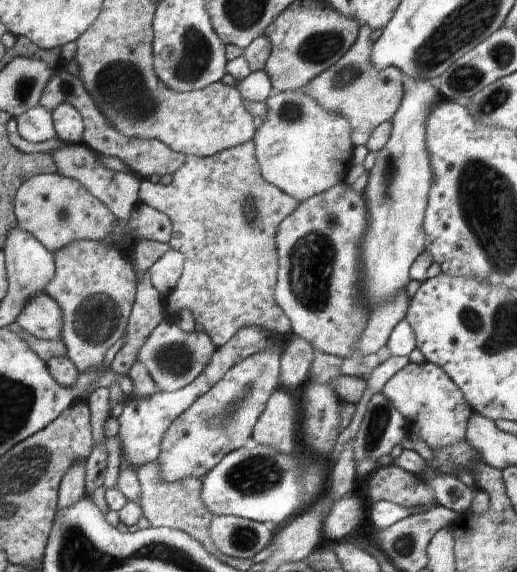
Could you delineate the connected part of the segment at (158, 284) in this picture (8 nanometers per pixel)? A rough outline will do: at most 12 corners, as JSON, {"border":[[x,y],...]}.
{"border":[[170,249],[149,268],[149,278],[163,298],[169,296],[184,265]]}

